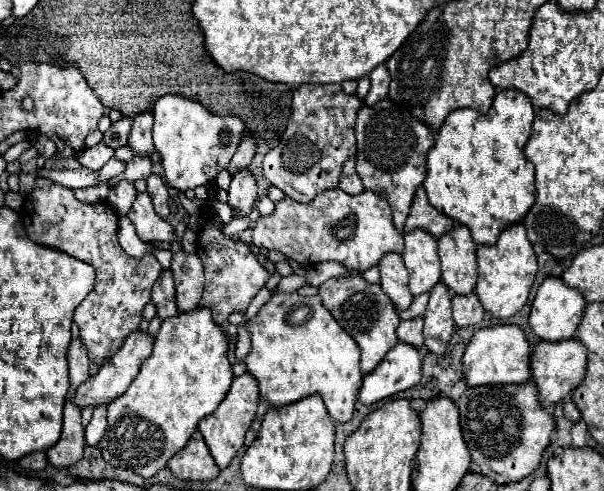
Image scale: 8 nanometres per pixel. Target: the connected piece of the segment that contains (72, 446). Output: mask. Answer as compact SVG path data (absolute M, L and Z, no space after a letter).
M67 399L63 411L63 431L59 441L47 449L47 459L53 467L71 467L83 457L85 449L85 429L81 425L81 409Z

